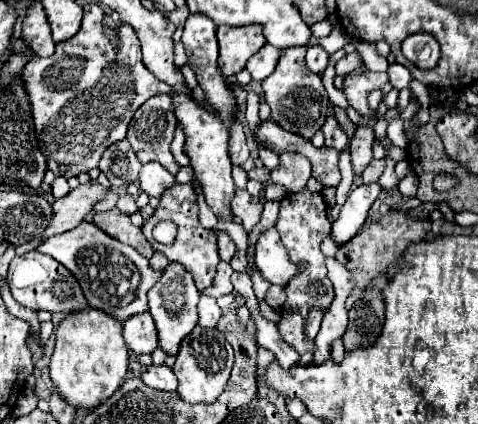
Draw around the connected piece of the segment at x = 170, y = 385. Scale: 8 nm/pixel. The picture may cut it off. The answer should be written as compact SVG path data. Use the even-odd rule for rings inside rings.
M149 366L141 380L151 386L151 388L157 388L157 390L167 390L167 392L175 392L177 390L177 378L173 374L173 370L169 366Z

